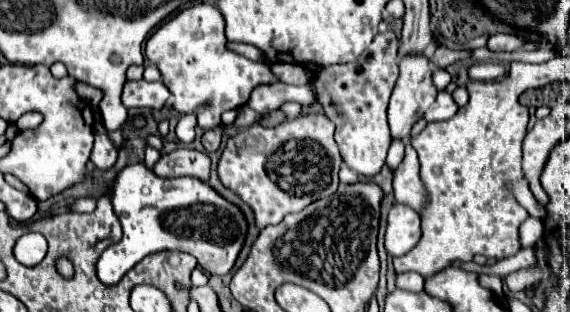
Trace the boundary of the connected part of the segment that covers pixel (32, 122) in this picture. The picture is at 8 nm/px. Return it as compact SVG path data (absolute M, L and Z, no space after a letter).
M28 112L28 114L24 114L24 116L16 122L16 126L18 126L20 130L24 130L24 128L36 128L40 122L42 122L42 114L40 114L40 112Z

